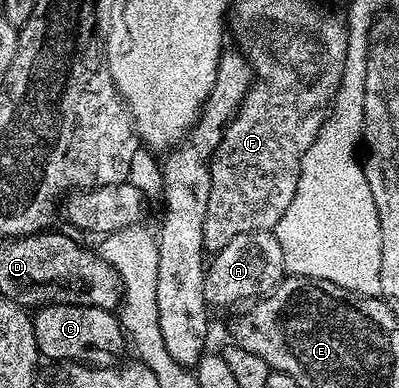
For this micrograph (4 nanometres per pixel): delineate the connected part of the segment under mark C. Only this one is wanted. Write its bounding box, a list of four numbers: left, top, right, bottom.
[33,304,125,367]

